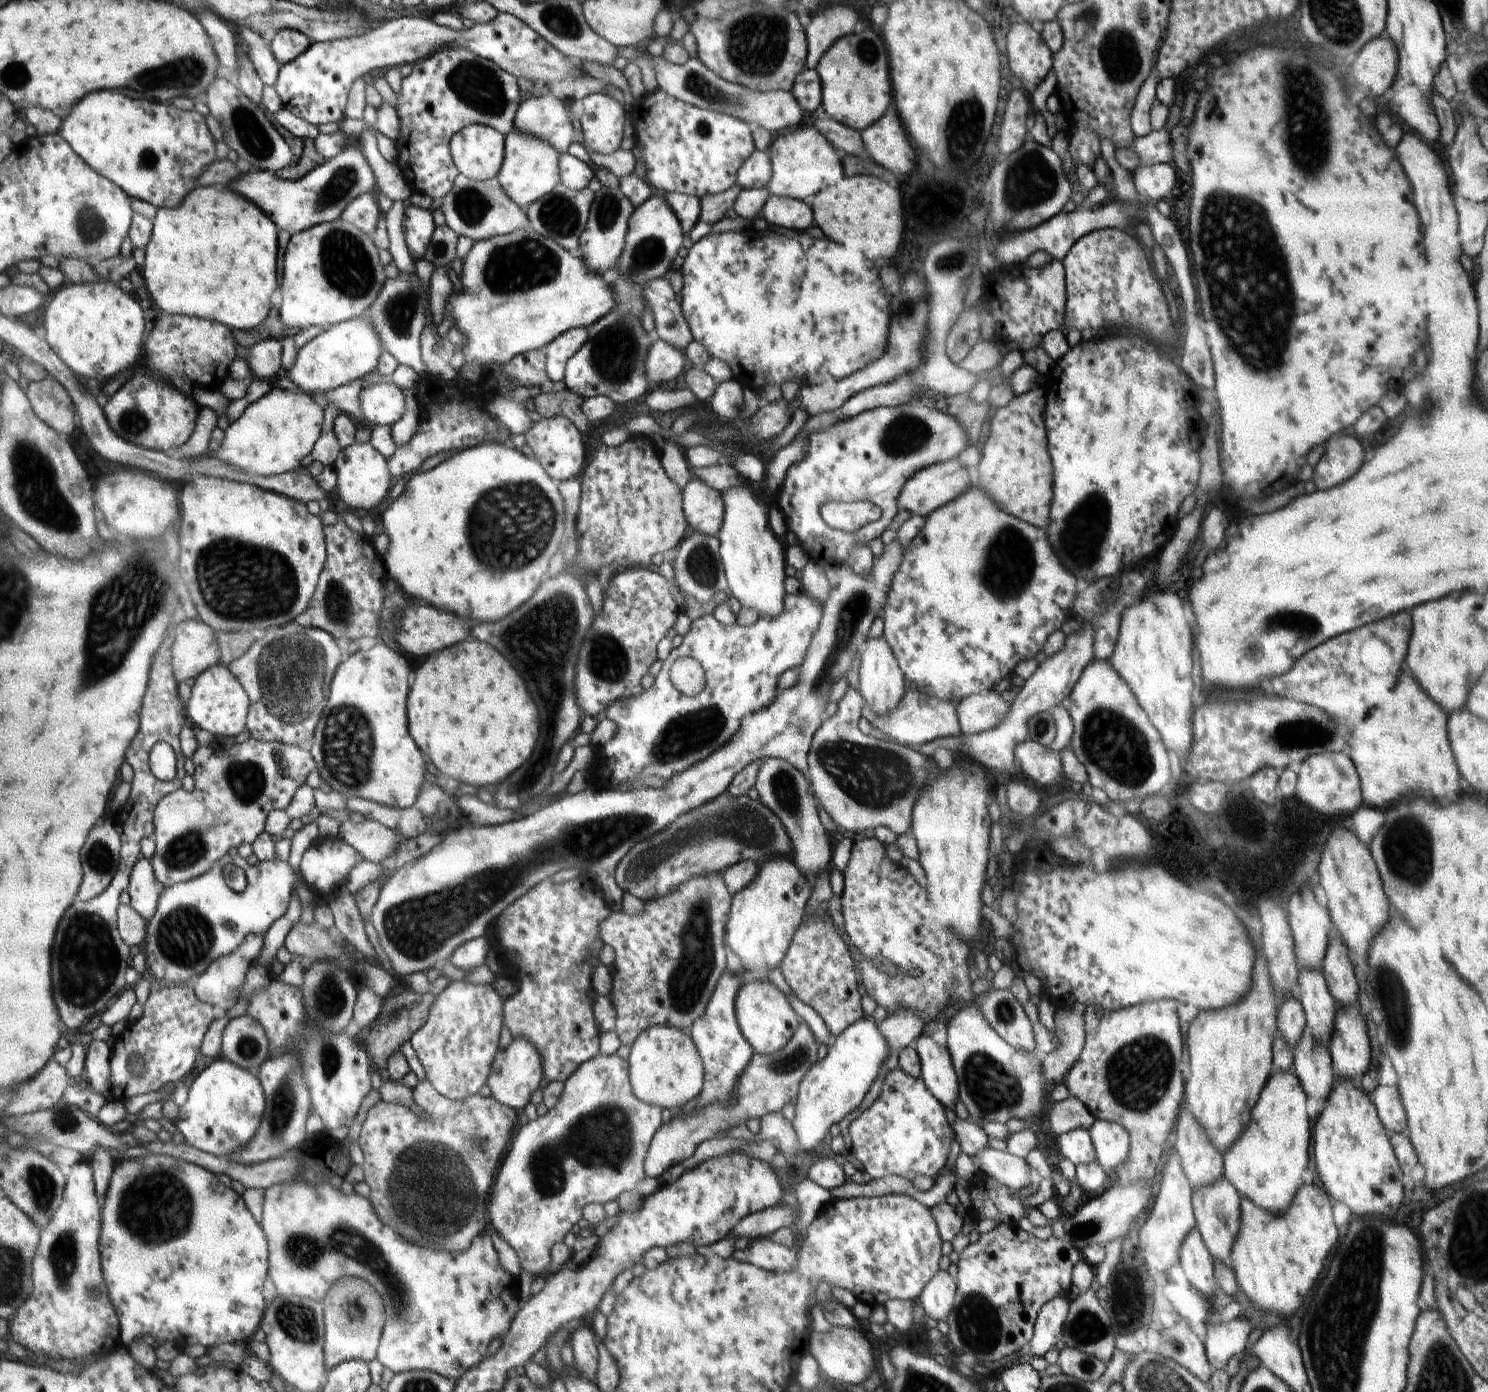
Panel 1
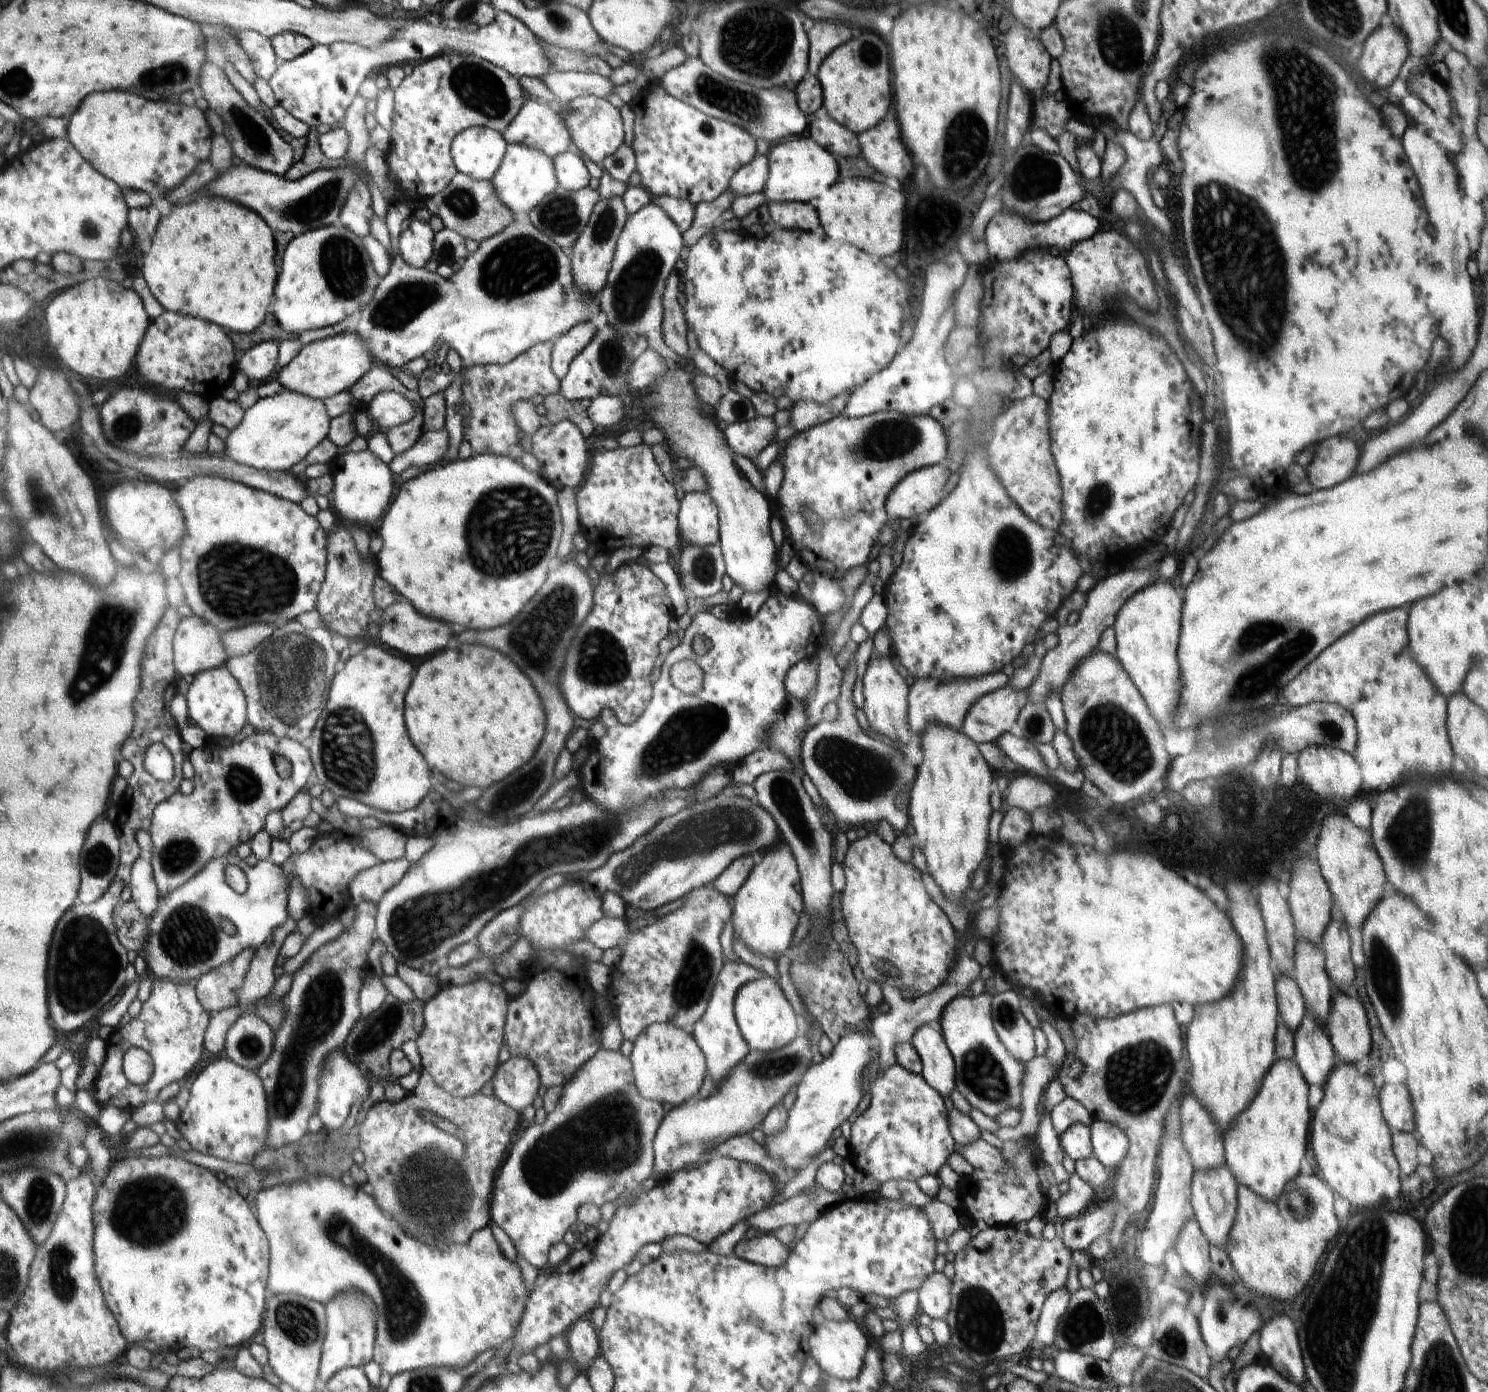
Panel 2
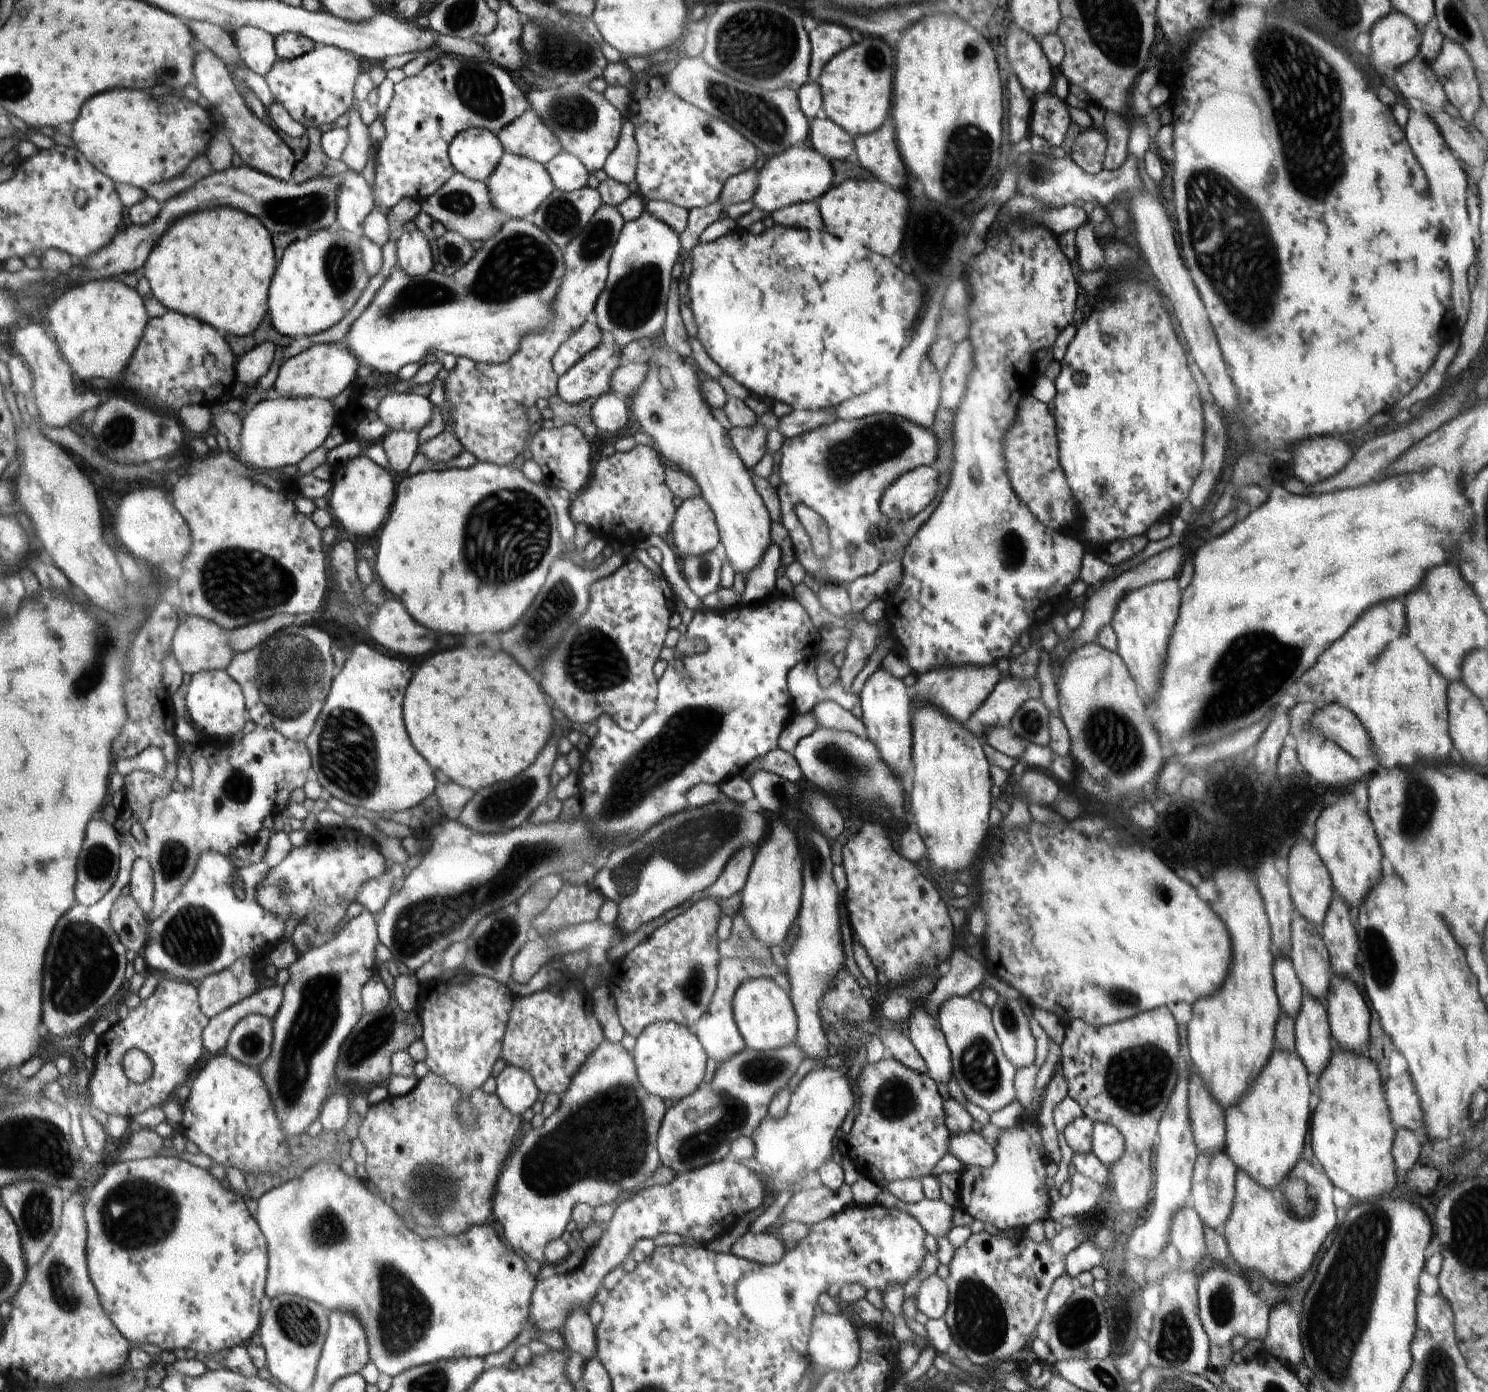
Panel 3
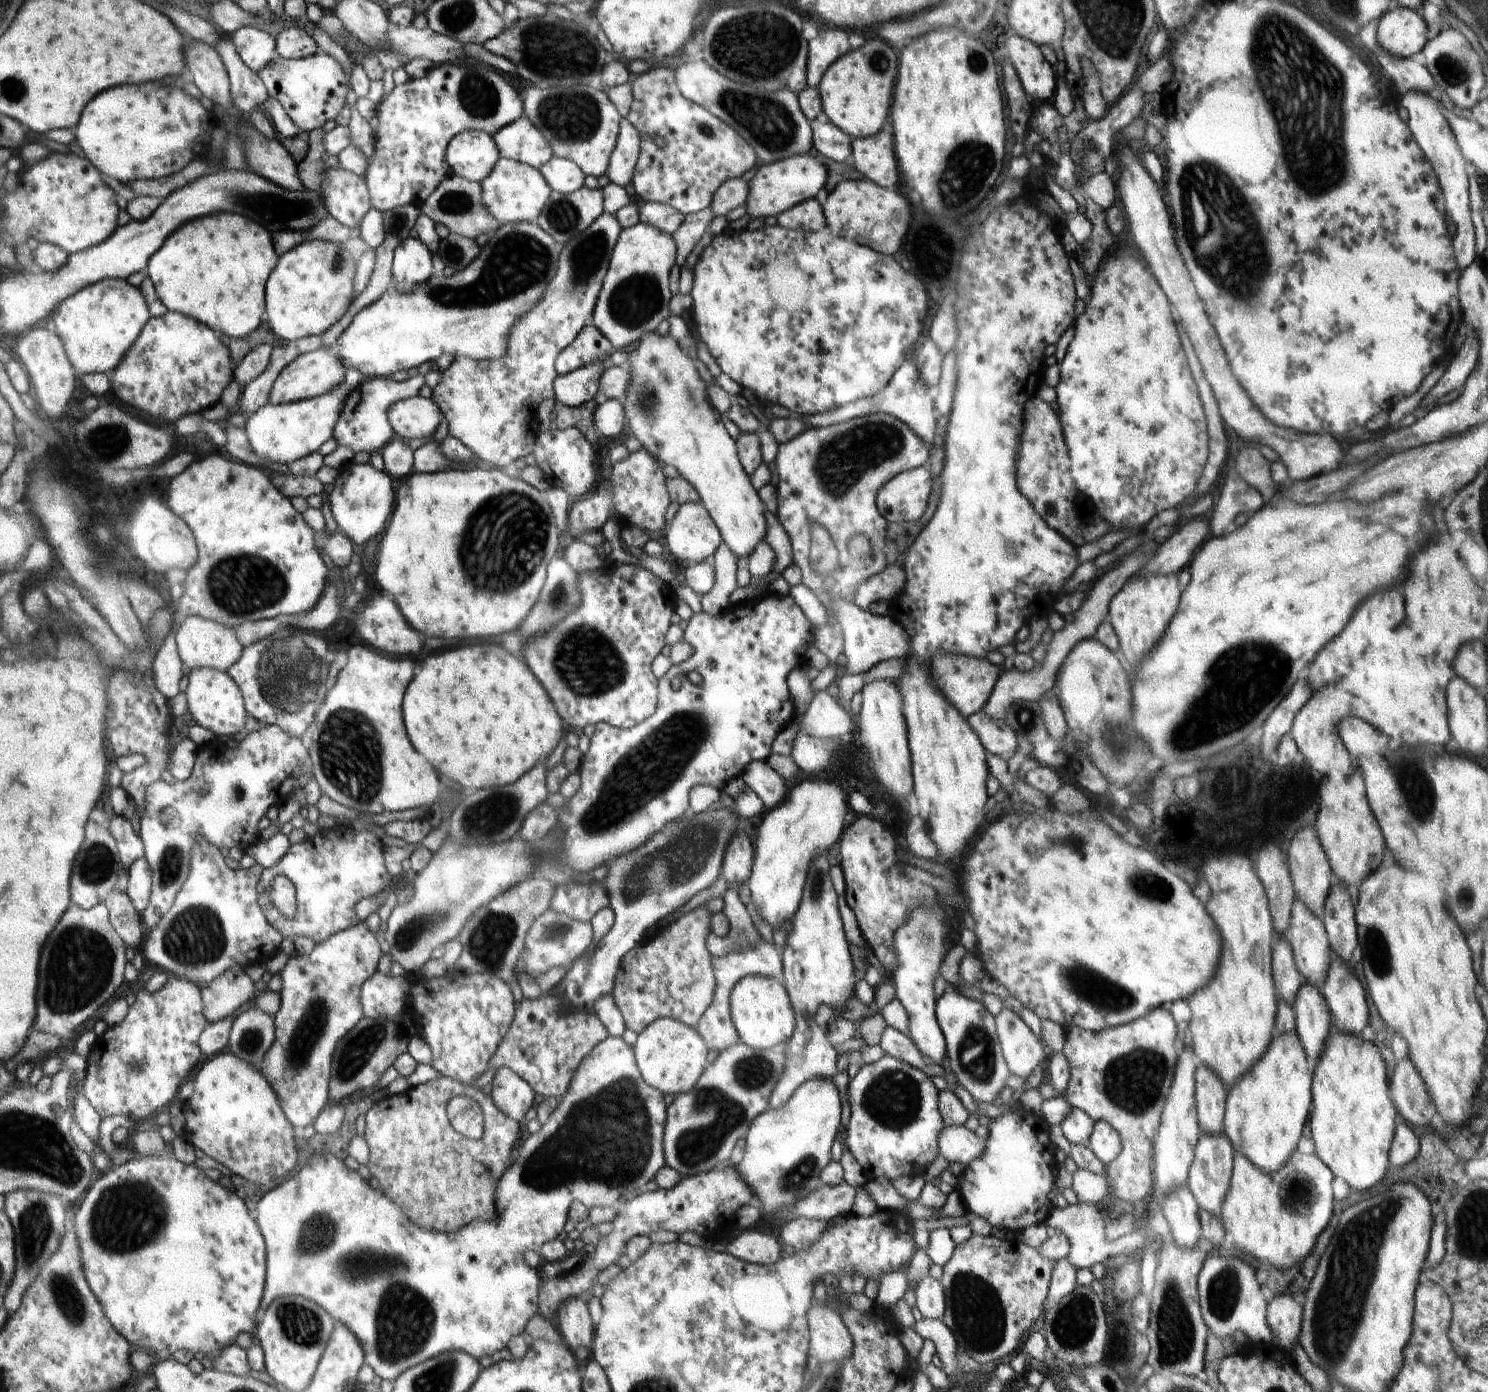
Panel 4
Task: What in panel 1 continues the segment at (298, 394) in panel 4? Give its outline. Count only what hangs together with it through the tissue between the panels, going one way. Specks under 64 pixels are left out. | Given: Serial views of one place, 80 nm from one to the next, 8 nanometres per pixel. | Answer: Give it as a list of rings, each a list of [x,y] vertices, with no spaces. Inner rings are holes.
[[[362,317],[338,325],[326,326],[317,337],[309,340],[298,350],[295,365],[286,377],[310,395],[334,392],[336,388],[340,388],[350,380],[376,372],[382,347],[383,343],[377,332],[371,323]]]

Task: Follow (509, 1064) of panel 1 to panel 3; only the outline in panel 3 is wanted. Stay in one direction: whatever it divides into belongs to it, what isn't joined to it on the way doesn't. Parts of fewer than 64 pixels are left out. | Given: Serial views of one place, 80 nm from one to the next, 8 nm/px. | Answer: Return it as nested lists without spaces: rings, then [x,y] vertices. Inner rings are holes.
[[[506,1065],[495,1079],[495,1093],[511,1113],[520,1116],[536,1102],[539,1090],[525,1070]]]

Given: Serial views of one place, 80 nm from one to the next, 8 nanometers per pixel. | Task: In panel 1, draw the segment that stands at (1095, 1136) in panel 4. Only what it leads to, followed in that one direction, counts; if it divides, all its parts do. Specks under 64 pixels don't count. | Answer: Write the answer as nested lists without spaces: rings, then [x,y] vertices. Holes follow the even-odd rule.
[[[1096,1119],[1089,1130],[1096,1160],[1103,1168],[1123,1168],[1130,1148],[1128,1131],[1114,1121]]]

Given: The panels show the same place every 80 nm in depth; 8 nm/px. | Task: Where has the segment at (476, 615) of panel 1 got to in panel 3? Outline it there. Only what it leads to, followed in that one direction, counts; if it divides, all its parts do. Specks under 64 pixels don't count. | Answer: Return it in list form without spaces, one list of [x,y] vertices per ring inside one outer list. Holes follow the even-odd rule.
[[[478,461],[474,466],[467,469],[445,468],[443,466],[433,467],[432,470],[419,472],[415,475],[406,476],[399,484],[399,492],[396,495],[395,504],[384,529],[378,536],[378,552],[376,552],[376,574],[378,574],[385,590],[392,592],[395,598],[403,601],[404,608],[420,620],[430,630],[436,632],[446,632],[454,636],[464,636],[464,634],[482,634],[482,632],[508,631],[520,620],[520,616],[528,610],[532,600],[536,598],[538,590],[544,586],[548,568],[556,560],[556,556],[562,550],[562,540],[558,536],[558,524],[556,524],[555,508],[548,498],[547,488],[543,485],[534,484],[524,478],[522,471],[516,468],[503,467],[494,463],[481,463]],[[494,556],[506,556],[506,568],[504,568],[504,558]],[[488,580],[498,580],[496,586],[490,586]]]

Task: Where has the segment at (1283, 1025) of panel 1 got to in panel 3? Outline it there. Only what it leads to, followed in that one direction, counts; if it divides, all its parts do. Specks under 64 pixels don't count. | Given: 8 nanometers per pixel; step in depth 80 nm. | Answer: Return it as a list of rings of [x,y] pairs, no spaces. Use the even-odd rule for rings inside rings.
[[[1288,956],[1275,958],[1273,977],[1282,1012],[1296,1018],[1302,1004],[1304,988]]]

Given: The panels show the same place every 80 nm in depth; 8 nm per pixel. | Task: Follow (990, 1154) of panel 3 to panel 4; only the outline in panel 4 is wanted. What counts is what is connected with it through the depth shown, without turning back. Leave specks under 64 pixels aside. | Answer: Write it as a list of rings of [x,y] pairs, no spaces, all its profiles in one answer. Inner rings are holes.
[[[946,1123],[938,1133],[939,1155],[949,1163],[968,1164],[982,1156],[984,1144],[979,1141],[974,1131],[964,1125],[948,1126]]]

